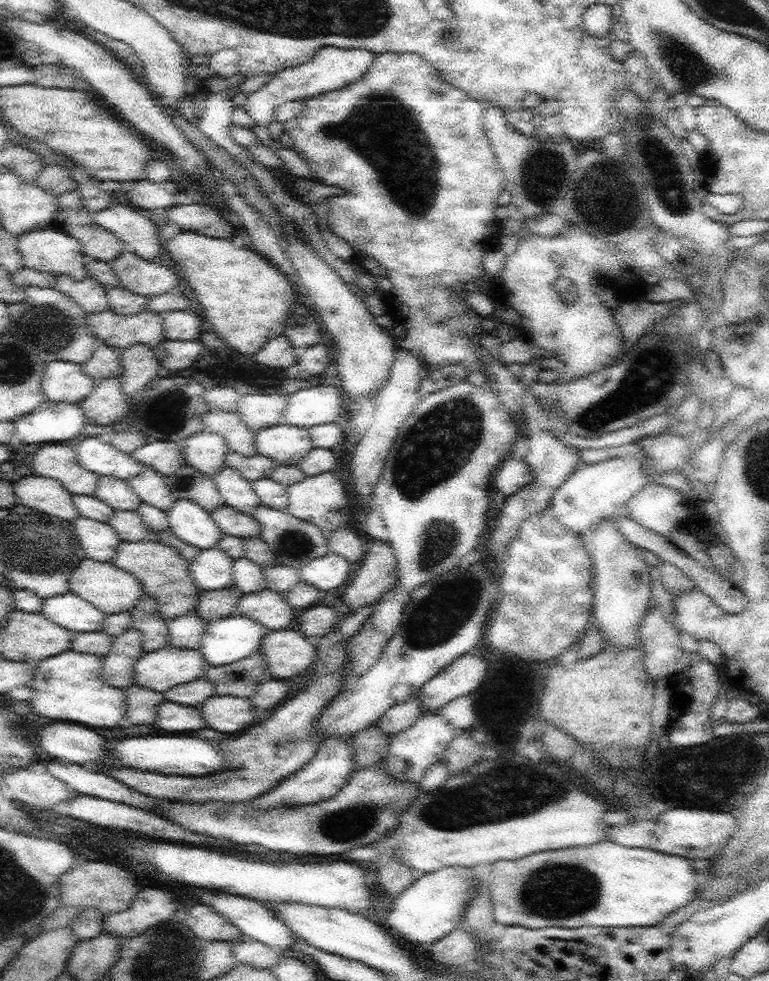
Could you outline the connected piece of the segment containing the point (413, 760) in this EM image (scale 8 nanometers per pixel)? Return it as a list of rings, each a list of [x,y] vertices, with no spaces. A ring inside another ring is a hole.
[[[423,708],[421,716],[415,720],[413,726],[409,726],[407,730],[403,730],[391,738],[389,750],[387,750],[387,756],[383,758],[383,762],[387,764],[393,778],[419,784],[425,770],[429,766],[433,766],[437,760],[441,760],[441,754],[447,750],[449,742],[455,738],[453,730],[455,730],[453,724],[441,714],[441,710]]]

